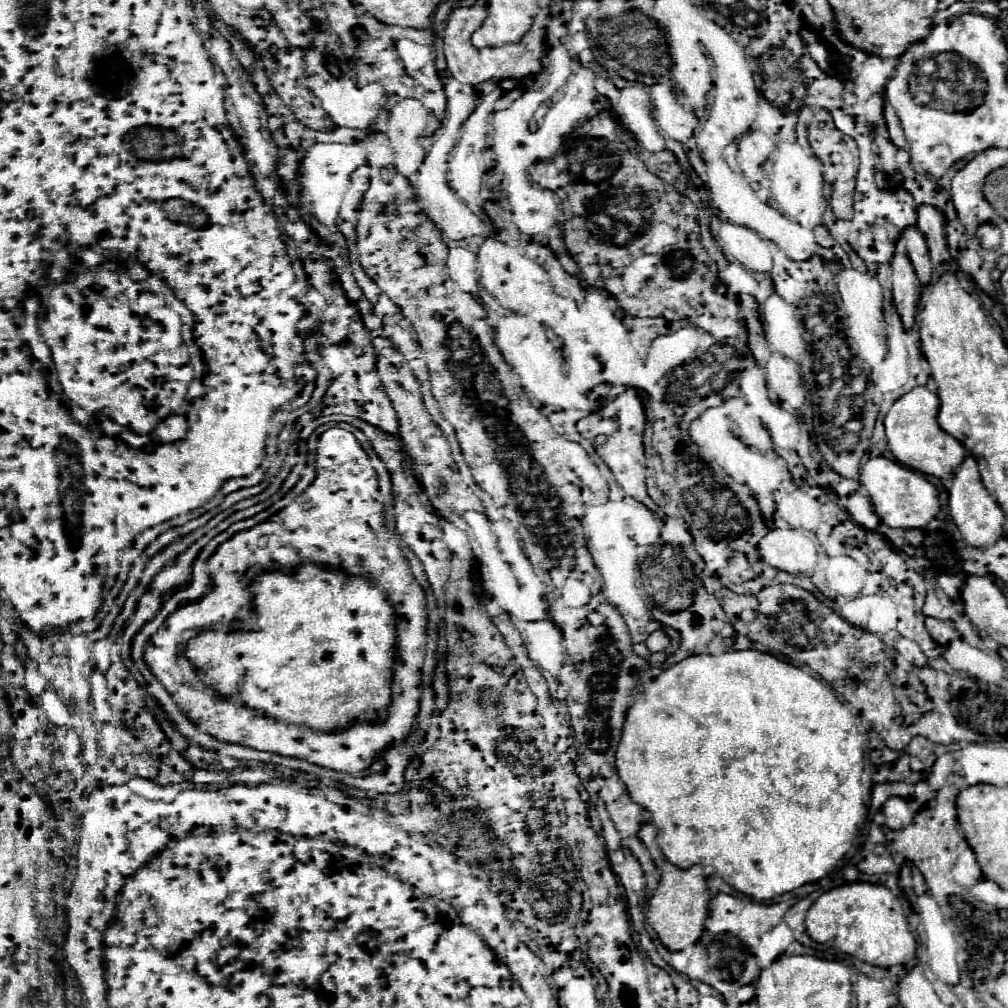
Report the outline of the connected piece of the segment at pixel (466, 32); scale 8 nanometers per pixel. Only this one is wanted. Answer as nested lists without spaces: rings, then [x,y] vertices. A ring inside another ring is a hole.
[[[476,4],[472,6],[460,6],[452,9],[452,14],[448,16],[443,30],[443,52],[446,56],[446,66],[450,74],[464,82],[464,84],[480,84],[486,80],[498,80],[498,78],[512,78],[520,80],[524,76],[536,74],[540,70],[540,46],[542,46],[542,36],[544,36],[544,14],[540,12],[530,26],[530,30],[514,44],[506,46],[486,46],[486,48],[474,48],[470,46],[470,34],[472,30],[484,20],[487,9],[484,5]]]

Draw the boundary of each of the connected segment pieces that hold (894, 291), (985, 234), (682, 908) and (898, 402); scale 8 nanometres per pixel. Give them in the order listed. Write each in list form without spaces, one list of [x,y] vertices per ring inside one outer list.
[[[894,254],[890,260],[888,278],[890,278],[888,290],[894,300],[896,312],[902,318],[902,322],[910,324],[916,312],[916,300],[918,300],[918,288],[920,288],[920,280],[910,260],[902,254]]]
[[[980,222],[976,236],[978,236],[982,248],[998,248],[1002,242],[1000,228],[996,224],[990,224],[990,222]]]
[[[646,824],[640,828],[638,838],[644,842],[644,846],[648,848],[650,856],[654,862],[658,862],[658,866],[662,868],[662,876],[660,876],[660,886],[654,892],[654,896],[648,900],[648,910],[646,910],[646,922],[652,926],[654,934],[660,938],[660,942],[668,948],[668,950],[684,950],[686,946],[690,946],[704,930],[704,920],[708,914],[708,894],[706,894],[706,886],[704,886],[704,876],[700,868],[690,868],[690,870],[678,870],[676,866],[668,864],[664,854],[660,852],[658,844],[656,844],[656,830],[652,824]]]
[[[922,384],[906,390],[892,402],[890,410],[884,414],[886,440],[890,444],[892,454],[902,466],[926,476],[948,478],[962,462],[966,448],[954,436],[946,434],[940,426],[936,426],[934,422],[936,408],[938,408],[938,396],[928,386]]]

